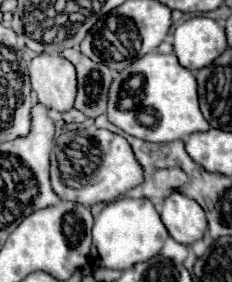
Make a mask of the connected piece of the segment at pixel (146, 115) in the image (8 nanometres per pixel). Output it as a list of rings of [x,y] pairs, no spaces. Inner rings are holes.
[[[148,53],[142,59],[134,61],[128,69],[120,71],[112,85],[110,85],[110,99],[108,99],[108,119],[124,133],[150,141],[150,143],[166,143],[188,137],[196,131],[208,131],[210,125],[204,121],[200,107],[198,107],[198,93],[196,93],[196,77],[192,71],[184,69],[176,55],[160,55]],[[132,77],[142,77],[138,87],[130,85]]]

